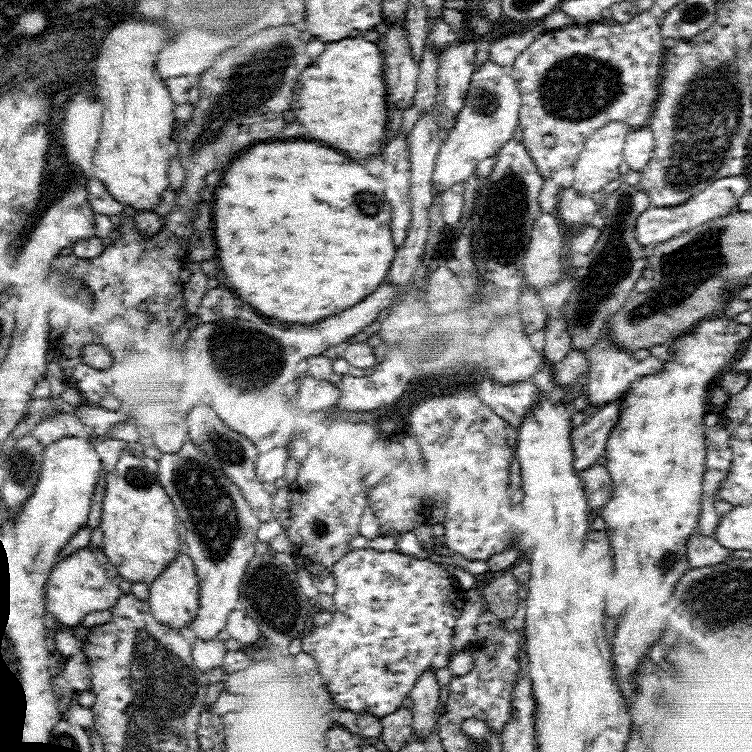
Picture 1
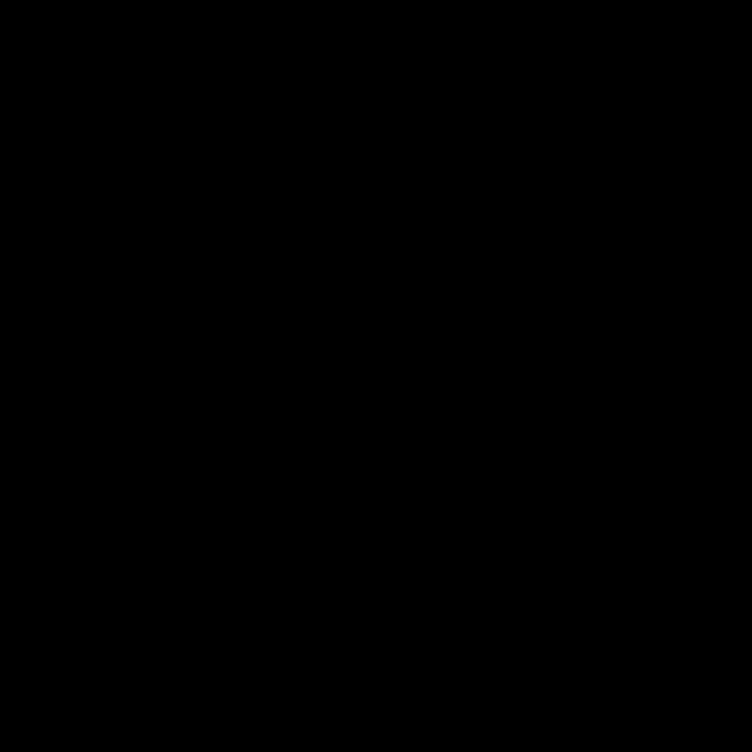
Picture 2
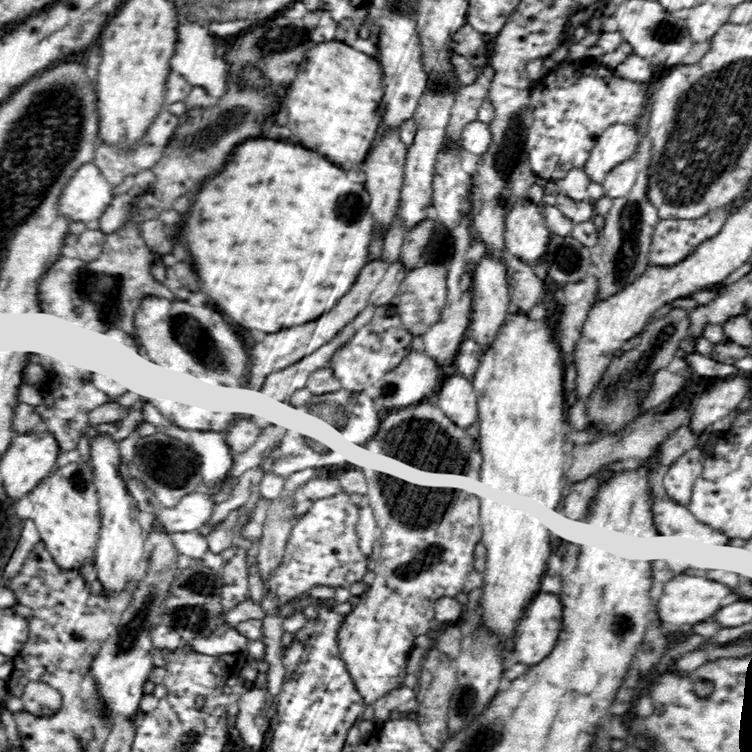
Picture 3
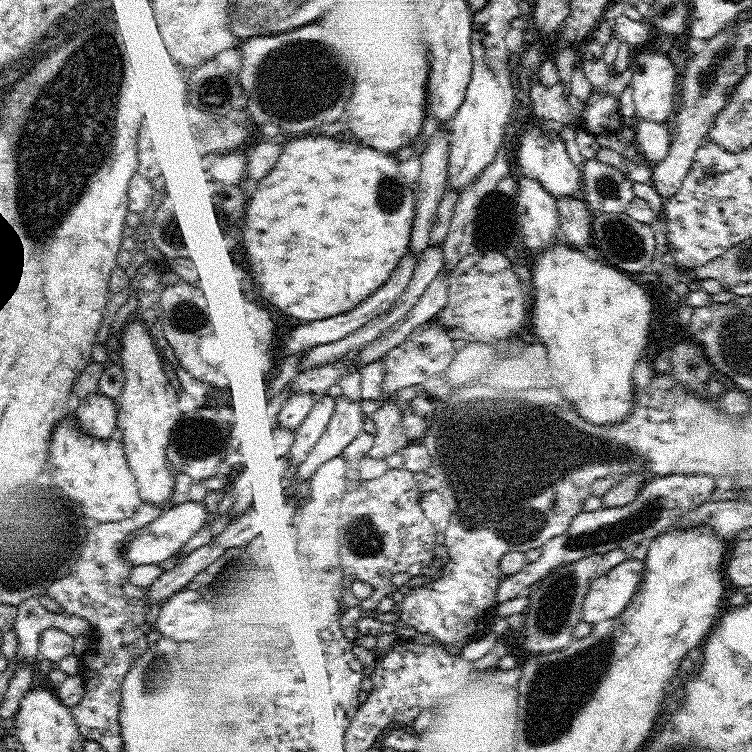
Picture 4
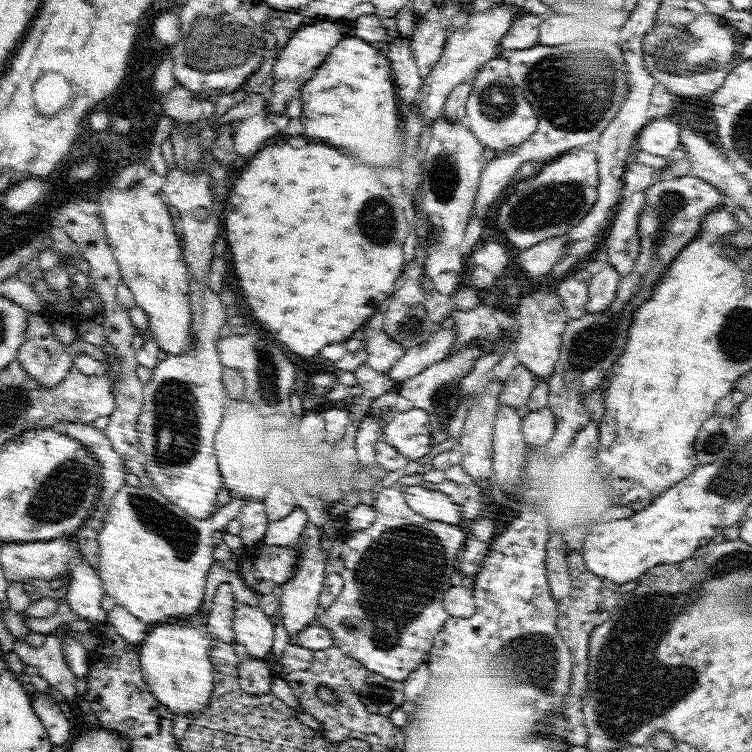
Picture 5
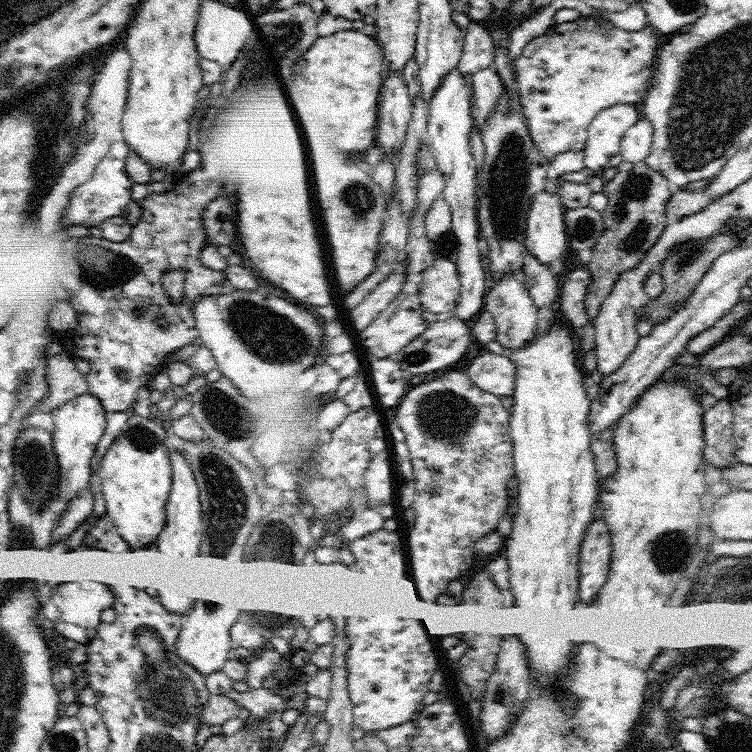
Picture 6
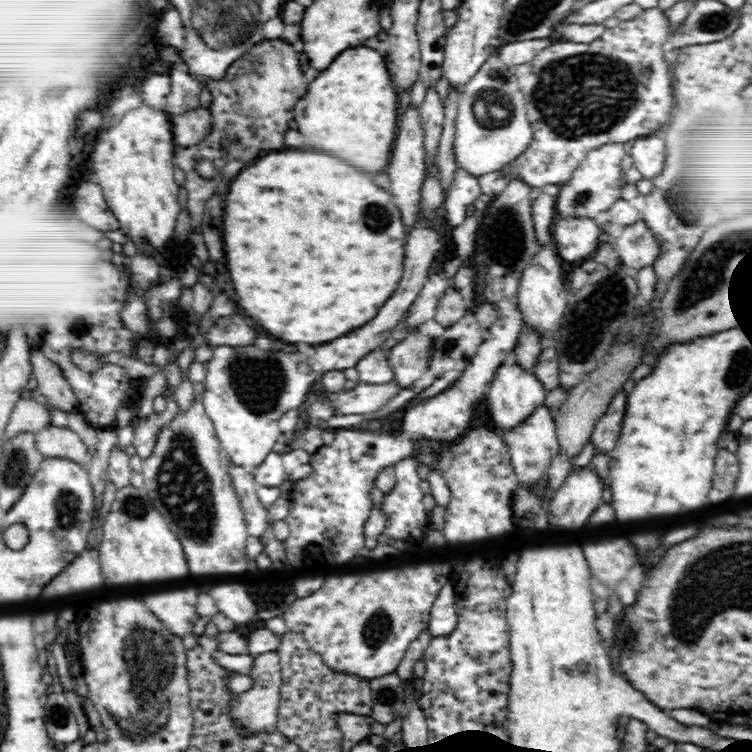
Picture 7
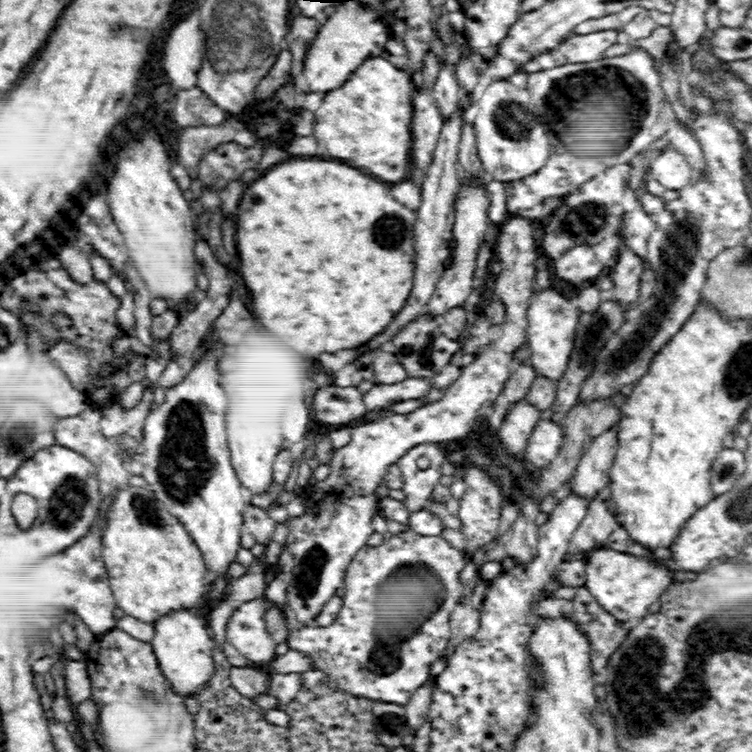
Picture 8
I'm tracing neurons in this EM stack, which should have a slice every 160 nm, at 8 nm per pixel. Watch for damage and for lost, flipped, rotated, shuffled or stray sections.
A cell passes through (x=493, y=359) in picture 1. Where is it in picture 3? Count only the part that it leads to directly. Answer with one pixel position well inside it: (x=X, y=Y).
(x=491, y=301)

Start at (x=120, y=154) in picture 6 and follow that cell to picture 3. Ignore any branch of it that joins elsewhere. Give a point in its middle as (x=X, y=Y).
(x=87, y=195)

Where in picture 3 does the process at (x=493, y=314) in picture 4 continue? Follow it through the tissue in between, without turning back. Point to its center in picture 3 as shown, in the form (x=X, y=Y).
(x=424, y=294)

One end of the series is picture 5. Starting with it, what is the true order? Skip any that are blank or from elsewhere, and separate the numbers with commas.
5, 8, 7, 1, 6, 3, 4

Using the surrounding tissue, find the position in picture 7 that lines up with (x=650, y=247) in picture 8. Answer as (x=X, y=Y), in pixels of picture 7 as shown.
(x=638, y=233)

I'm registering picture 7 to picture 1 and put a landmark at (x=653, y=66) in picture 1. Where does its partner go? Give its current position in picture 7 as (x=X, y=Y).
(x=661, y=74)

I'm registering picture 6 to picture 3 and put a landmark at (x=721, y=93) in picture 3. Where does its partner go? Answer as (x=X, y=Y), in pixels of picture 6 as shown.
(x=732, y=54)

